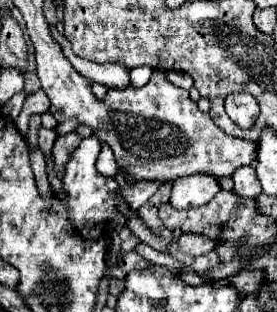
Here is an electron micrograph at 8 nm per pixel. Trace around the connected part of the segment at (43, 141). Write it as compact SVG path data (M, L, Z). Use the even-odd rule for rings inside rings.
M44 127L38 129L38 147L44 151L46 157L50 155L54 141L56 141L56 131L50 131L50 129L44 129Z

